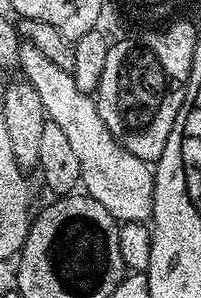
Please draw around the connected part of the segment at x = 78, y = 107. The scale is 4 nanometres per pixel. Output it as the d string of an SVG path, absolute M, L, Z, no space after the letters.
M27 42L21 46L19 72L24 79L30 80L43 98L43 110L48 120L55 122L67 137L73 153L79 157L81 171L80 187L95 202L100 202L118 222L148 221L153 215L153 174L154 169L124 147L107 130L97 109L97 101L88 92L75 86L72 72L59 70L55 62L50 62L35 46Z

